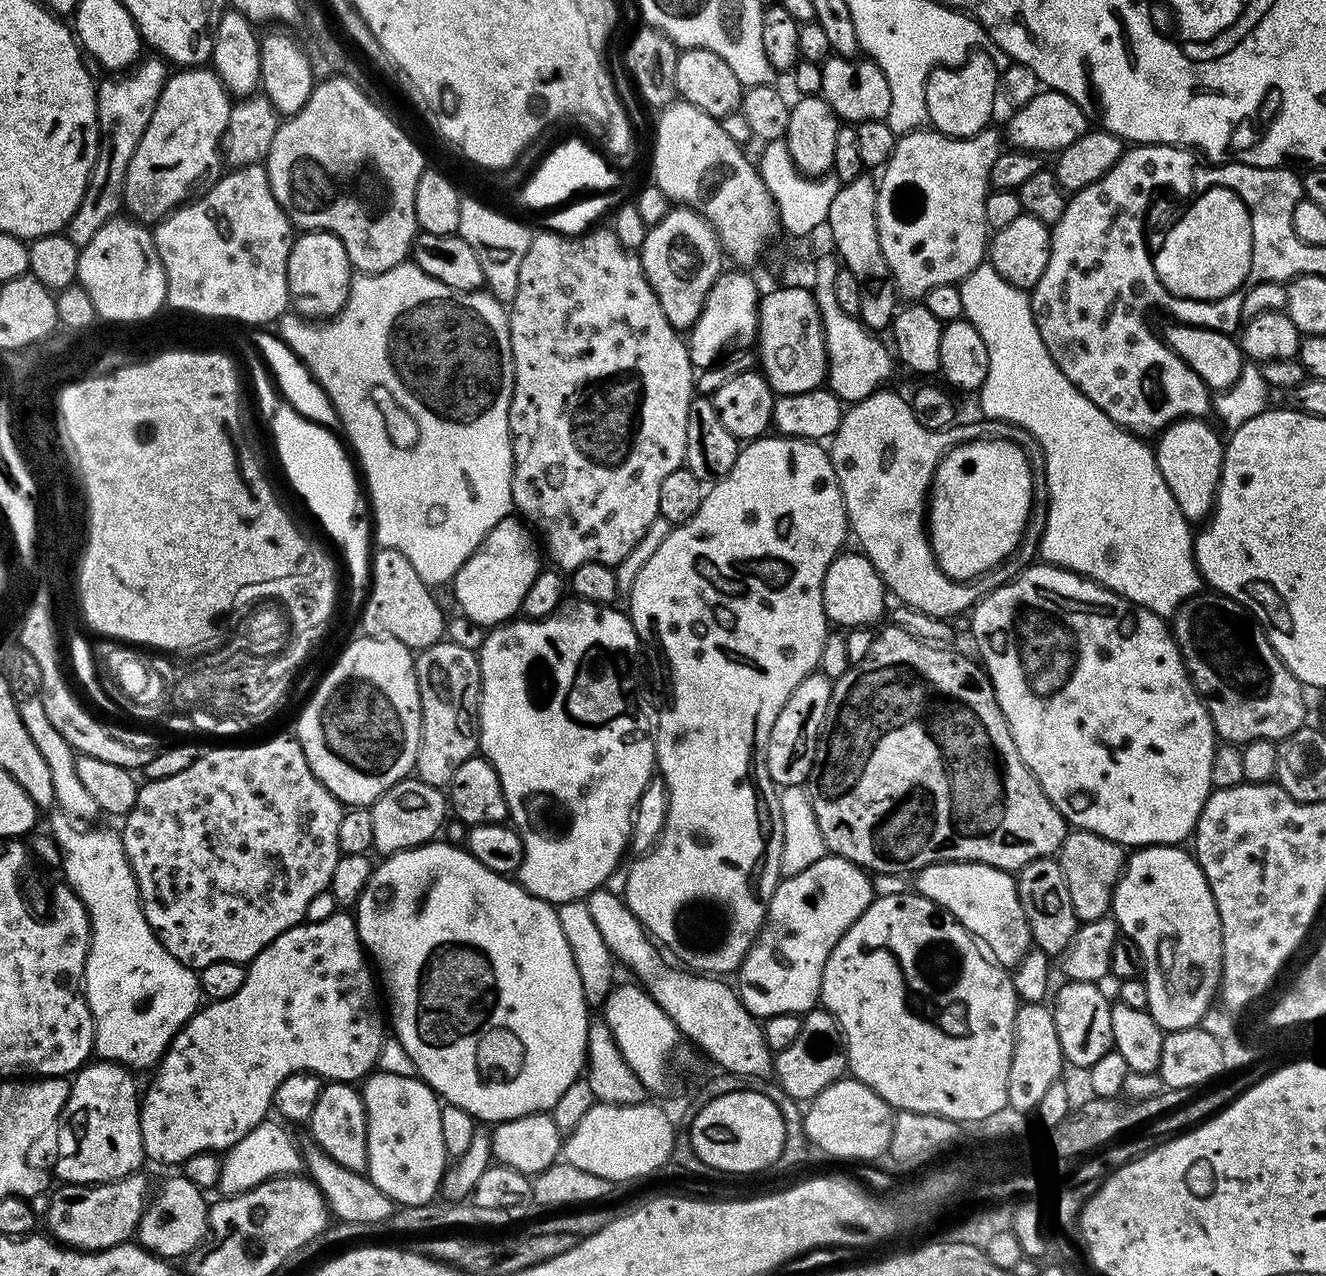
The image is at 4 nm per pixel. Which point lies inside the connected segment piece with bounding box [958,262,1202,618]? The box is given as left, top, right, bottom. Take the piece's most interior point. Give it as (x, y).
(1111, 518)

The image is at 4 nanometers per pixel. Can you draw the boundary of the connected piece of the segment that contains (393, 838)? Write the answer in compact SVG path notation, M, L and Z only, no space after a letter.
M409 778L390 786L386 794L382 794L370 806L374 818L373 849L381 857L393 856L396 852L405 852L423 844L431 844L437 839L440 827L444 824L444 815L450 812L450 804L445 793L434 786L426 786L426 782Z

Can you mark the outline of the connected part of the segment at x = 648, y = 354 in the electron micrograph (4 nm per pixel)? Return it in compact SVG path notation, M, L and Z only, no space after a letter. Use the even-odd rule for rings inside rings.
M601 226L593 227L581 235L561 235L558 232L549 230L541 230L542 232L537 231L530 242L530 250L526 250L526 258L522 258L522 266L518 266L518 290L514 294L510 311L508 312L510 346L512 347L512 361L514 362L514 394L510 398L512 506L517 513L521 512L519 515L538 533L547 559L549 556L549 558L553 560L549 561L564 574L571 574L574 570L578 570L578 566L586 566L586 562L598 562L599 564L610 564L613 566L618 565L622 562L622 558L626 558L626 554L630 554L630 550L634 550L634 545L638 542L638 538L642 538L642 534L646 534L646 529L650 527L650 522L654 522L660 514L658 510L658 493L662 482L666 479L666 474L674 474L674 470L685 467L686 414L690 410L690 402L694 398L694 369L690 362L690 354L688 353L688 345L685 337L681 335L677 328L670 326L670 322L666 318L666 313L662 310L661 304L658 303L658 298L654 294L654 290L642 270L639 255L637 255L635 251L624 248L622 242L618 242L618 238L612 233L611 227L600 227Z

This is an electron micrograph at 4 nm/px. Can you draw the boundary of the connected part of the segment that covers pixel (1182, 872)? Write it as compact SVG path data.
M1157 844L1155 846L1140 846L1135 849L1136 852L1127 857L1124 865L1124 871L1120 880L1116 883L1116 889L1112 895L1112 906L1110 915L1116 922L1116 927L1127 939L1135 942L1140 951L1140 963L1142 965L1142 979L1146 990L1148 991L1147 1012L1158 1022L1158 1026L1165 1032L1174 1030L1186 1030L1195 1028L1201 1023L1200 1020L1208 1012L1208 1007L1212 1004L1212 999L1217 999L1218 989L1222 984L1222 969L1224 966L1224 943L1222 942L1222 922L1218 914L1218 906L1214 902L1214 894L1206 882L1206 874L1200 869L1200 864L1196 861L1195 855L1191 851L1183 852L1183 847L1169 846L1166 844Z

